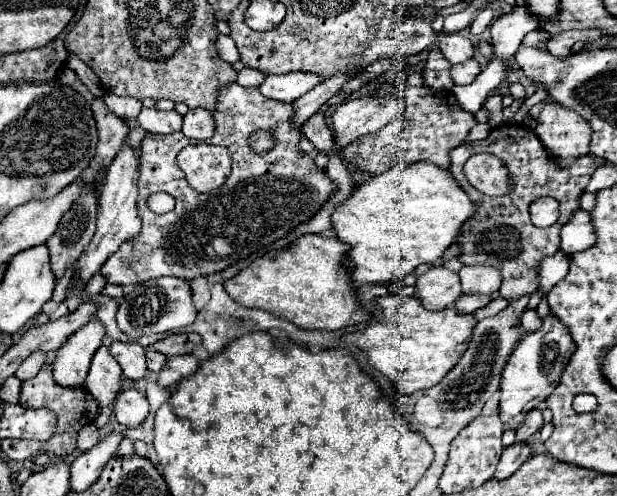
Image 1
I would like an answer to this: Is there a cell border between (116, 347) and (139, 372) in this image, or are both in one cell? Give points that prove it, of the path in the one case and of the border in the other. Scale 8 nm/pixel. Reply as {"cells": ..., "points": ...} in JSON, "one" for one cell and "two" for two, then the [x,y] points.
{"cells":"one","points":[[135,360]]}

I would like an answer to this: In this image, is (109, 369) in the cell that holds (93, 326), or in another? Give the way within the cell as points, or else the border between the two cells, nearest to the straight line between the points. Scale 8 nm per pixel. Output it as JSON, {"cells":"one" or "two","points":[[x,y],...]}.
{"cells":"two","points":[[85,387],[85,382],[88,379],[89,368],[92,364],[91,360],[93,360],[95,352],[97,352],[97,350],[105,342]]}

